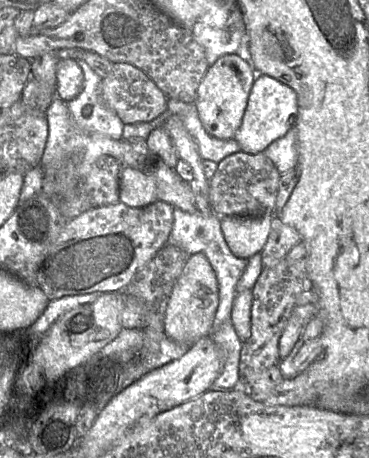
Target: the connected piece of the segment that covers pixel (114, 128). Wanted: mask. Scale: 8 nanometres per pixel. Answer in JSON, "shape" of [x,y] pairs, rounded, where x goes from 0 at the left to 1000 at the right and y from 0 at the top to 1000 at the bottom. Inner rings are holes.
{"shape":[[[209,133],[228,162],[225,192],[206,214],[179,225],[203,273],[228,290],[274,293],[309,306],[331,303],[336,271],[276,214],[274,168],[233,135]]]}

